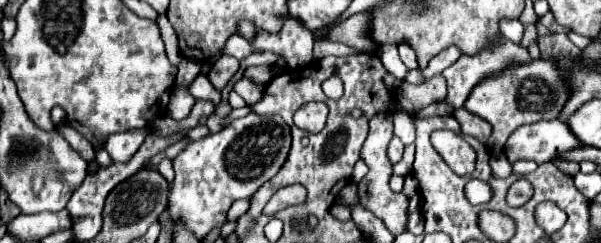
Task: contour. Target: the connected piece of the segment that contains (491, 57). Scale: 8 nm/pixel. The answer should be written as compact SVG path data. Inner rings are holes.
M500 37L500 45L494 45L494 49L482 49L480 55L472 57L460 57L454 65L450 65L442 75L448 83L448 95L446 101L458 109L468 99L472 87L482 81L486 75L498 73L508 65L514 63L528 63L530 55L522 45L516 45L504 37Z

